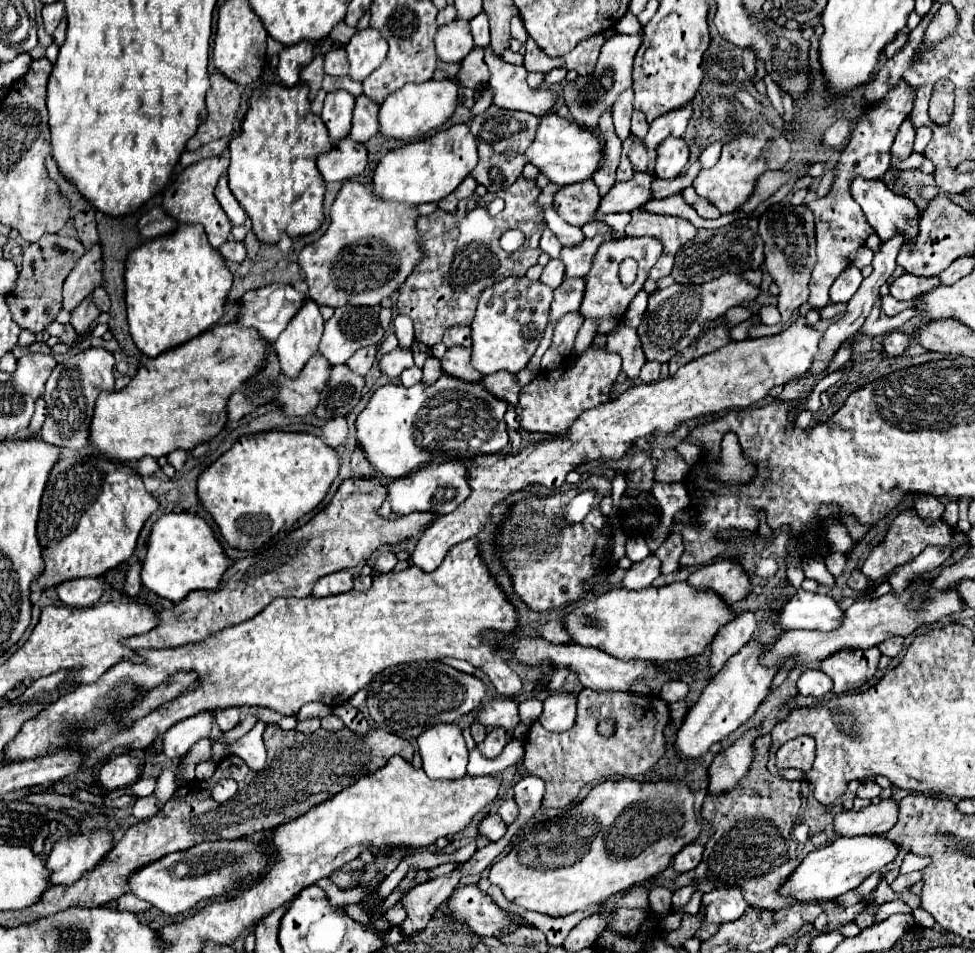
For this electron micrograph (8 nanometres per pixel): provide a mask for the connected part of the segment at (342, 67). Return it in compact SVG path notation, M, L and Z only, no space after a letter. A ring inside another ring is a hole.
M336 47L332 51L326 53L326 59L324 59L324 71L328 75L346 75L348 71L348 59L346 59L346 51L342 47Z

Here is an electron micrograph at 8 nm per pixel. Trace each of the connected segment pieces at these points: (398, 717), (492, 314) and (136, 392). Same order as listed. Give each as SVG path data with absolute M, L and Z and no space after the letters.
M414 661L390 667L368 685L368 711L384 731L402 739L418 737L422 731L442 723L454 723L476 709L486 697L488 687L474 675L462 673L440 661Z
M506 277L504 281L488 287L478 301L478 309L470 325L472 327L472 365L482 375L490 375L500 369L510 371L510 373L522 371L540 345L542 333L548 325L550 303L552 303L552 289L540 281L530 281L526 277Z
M228 323L212 327L192 341L160 353L154 359L146 359L124 389L100 393L88 437L94 455L104 455L106 459L120 463L132 463L140 461L144 455L158 459L176 449L192 451L198 443L212 439L226 423L224 407L228 397L238 391L242 383L252 379L258 369L262 369L266 363L266 351L268 343L258 343L258 335L254 335L254 331L242 331L240 327L234 327L234 323Z

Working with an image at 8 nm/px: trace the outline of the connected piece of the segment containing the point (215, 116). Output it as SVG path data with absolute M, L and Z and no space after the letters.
M220 73L210 75L210 83L212 87L206 95L208 117L200 123L196 135L188 141L186 149L190 151L202 145L208 145L216 139L230 137L234 131L236 115L238 115L240 101L242 101L242 89Z

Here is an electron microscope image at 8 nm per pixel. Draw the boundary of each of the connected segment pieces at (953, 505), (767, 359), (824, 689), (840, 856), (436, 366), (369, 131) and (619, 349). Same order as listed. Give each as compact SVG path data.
M950 501L950 503L946 505L946 511L944 511L942 519L944 519L946 523L950 523L950 527L956 527L956 523L958 523L958 503L956 503L956 501Z
M800 315L778 335L730 341L722 349L702 355L700 359L680 367L674 377L634 387L610 403L586 409L566 435L526 447L518 455L478 455L474 467L470 469L470 497L460 503L456 511L438 517L426 529L412 553L414 565L424 571L434 571L454 543L462 543L480 531L492 505L506 499L510 491L524 489L530 483L542 483L546 487L560 489L568 471L572 471L582 461L622 459L634 439L646 437L656 429L672 431L686 419L694 419L704 413L716 413L728 407L748 407L760 401L772 387L786 385L790 379L800 377L812 369L816 357L820 355L822 339L824 333L810 327L806 317Z
M806 669L798 679L798 693L800 695L812 695L812 697L824 697L832 693L832 679L818 671L818 669Z
M860 835L860 837L838 837L836 841L814 849L802 863L792 871L792 875L776 891L780 897L790 897L802 903L822 903L856 889L868 875L880 871L884 865L894 861L898 845L880 835Z
M428 357L428 361L424 363L424 377L422 377L422 383L424 385L434 385L436 379L442 375L442 369L440 369L440 361L434 359L434 357Z
M358 95L352 117L352 131L348 137L358 143L366 143L370 137L374 137L378 133L376 115L378 115L378 103L374 103L366 95Z
M618 325L614 331L610 331L606 341L606 351L618 353L622 357L622 371L626 371L628 379L636 379L646 363L636 329L626 325Z

